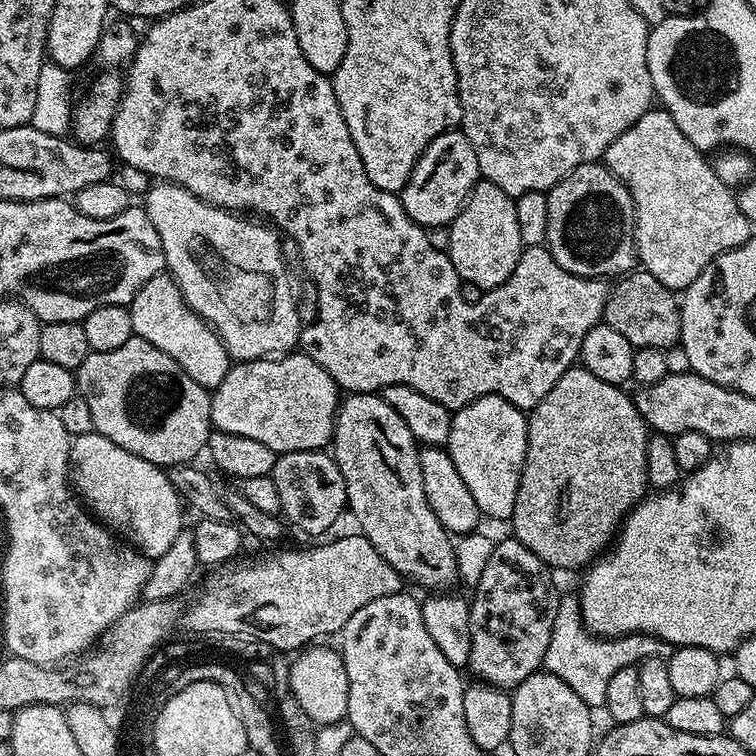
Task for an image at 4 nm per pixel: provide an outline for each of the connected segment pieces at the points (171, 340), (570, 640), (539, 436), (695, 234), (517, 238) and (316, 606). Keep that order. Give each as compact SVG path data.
M171 275L155 276L142 285L132 299L130 311L133 333L150 342L150 346L158 346L162 354L170 354L170 358L174 358L198 386L215 390L222 378L226 378L230 367L226 346L220 341L219 334L197 312L190 310Z
M565 595L558 606L558 614L554 618L554 626L550 634L550 646L546 646L546 658L543 671L554 674L582 698L589 708L603 709L606 702L606 685L610 678L631 664L639 665L647 656L667 658L674 651L673 645L656 636L644 636L641 632L632 632L629 636L605 638L594 636L584 627L584 619L580 617L580 601L575 595Z
M573 366L554 382L550 394L538 402L527 413L528 418L528 445L526 446L526 462L522 466L522 478L518 482L518 498L514 498L514 514L510 521L511 535L522 543L523 546L532 550L548 567L553 570L559 568L580 568L587 569L593 560L597 559L613 543L614 537L621 524L624 523L625 516L645 499L649 491L648 479L646 478L646 446L650 429L640 416L640 411L636 409L636 401L631 395L624 393L625 389L618 384L602 382L602 378L594 378L590 370L583 366Z
M663 107L649 108L630 130L618 134L602 160L630 190L636 207L639 267L654 274L662 286L689 288L718 254L742 246L754 235L754 226L742 214L737 193L718 178L709 157L678 130L678 122Z
M483 178L477 180L476 185L472 187L471 194L468 195L468 201L462 206L462 210L452 223L447 225L448 248L446 255L454 266L457 277L468 284L473 284L479 290L497 288L502 282L514 274L514 270L520 261L520 254L524 251L526 245L522 242L522 234L518 234L518 210L513 196L506 194L502 186L494 186L494 182Z
M359 534L317 548L276 552L253 564L240 563L221 567L209 575L212 577L205 582L200 597L186 608L190 631L251 635L268 642L277 653L292 654L319 641L319 636L339 633L362 606L399 593L402 588L398 570Z

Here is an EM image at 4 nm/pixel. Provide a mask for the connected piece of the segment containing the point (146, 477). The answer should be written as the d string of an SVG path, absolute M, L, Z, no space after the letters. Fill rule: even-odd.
M94 430L73 439L68 462L70 480L79 499L105 528L126 538L146 557L155 558L170 550L174 538L185 527L185 509L165 469L122 450L122 446L114 446L110 438L99 436Z

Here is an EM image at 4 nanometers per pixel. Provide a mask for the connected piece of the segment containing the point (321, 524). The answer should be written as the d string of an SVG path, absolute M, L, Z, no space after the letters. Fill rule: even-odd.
M327 451L277 455L271 478L278 490L280 512L291 527L293 524L312 536L320 536L340 515L345 515L348 507L346 482L342 478L342 470L338 470L335 460Z

